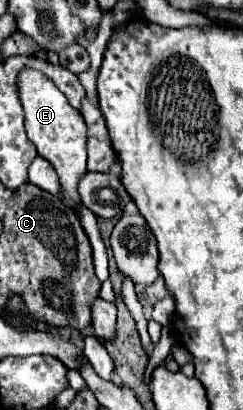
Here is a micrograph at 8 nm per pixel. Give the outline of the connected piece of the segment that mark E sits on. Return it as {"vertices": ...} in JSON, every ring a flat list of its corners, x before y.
{"vertices":[[25,68,19,74,19,96,25,110,25,128,29,140,37,146,39,156,49,160,59,176,61,184,61,200,75,212,81,204,81,196,77,190,79,180,87,174,87,126,83,122,81,112,75,112,71,104,67,104,67,98,37,70]]}

